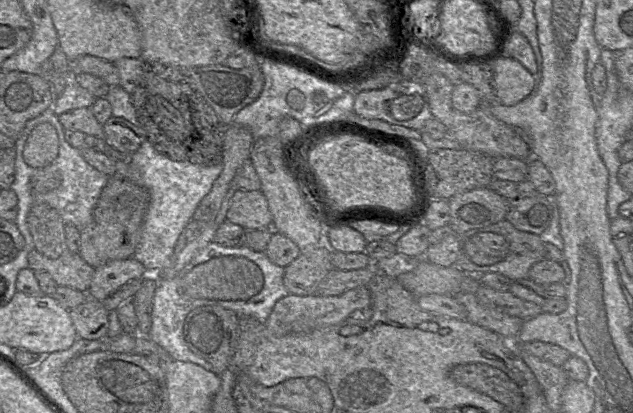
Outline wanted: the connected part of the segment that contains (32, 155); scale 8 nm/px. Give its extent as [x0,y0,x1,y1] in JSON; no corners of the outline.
[23,123,59,169]

